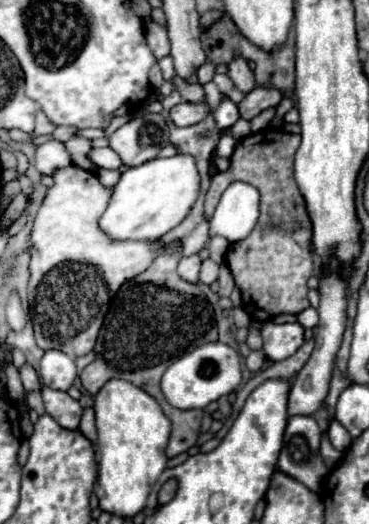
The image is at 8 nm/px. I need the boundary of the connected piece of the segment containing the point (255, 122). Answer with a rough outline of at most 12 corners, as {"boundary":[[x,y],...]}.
{"boundary":[[275,109],[261,111],[251,119],[253,133],[263,131],[269,125]]}

